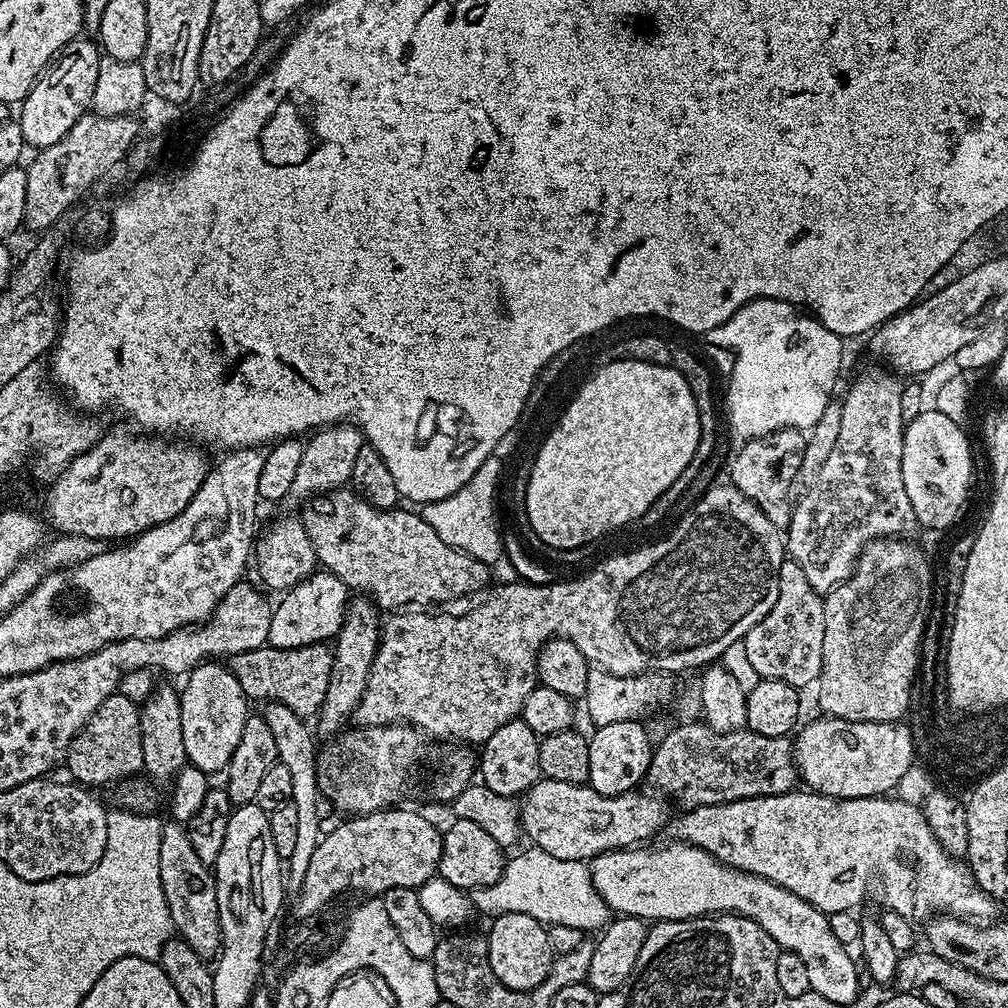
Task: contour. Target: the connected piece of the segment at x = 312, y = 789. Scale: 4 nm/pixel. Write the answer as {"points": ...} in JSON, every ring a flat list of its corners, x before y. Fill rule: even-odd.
{"points":[[271,702,263,705,262,715,266,726,270,726,270,731,274,737,274,743,278,746,277,761,282,766,290,770,290,775,294,781,294,790,290,803,298,809,298,839,294,846,294,854,286,861,286,888,289,893,295,894,302,886,302,878,306,878,306,870,310,866,310,857,318,846,322,835,320,828,320,804,322,797,318,786,318,774,316,773,317,749,312,749,312,732,307,728,305,717,294,714,284,704,274,704]]}

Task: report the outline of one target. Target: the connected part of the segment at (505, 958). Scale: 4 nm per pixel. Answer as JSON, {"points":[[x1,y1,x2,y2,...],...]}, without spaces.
{"points":[[506,913,495,917,491,921,492,929,486,932,488,942,488,957,490,958,490,970,498,974,498,982,510,990,525,992,546,974,550,974,554,953,550,946,548,928,528,914]]}

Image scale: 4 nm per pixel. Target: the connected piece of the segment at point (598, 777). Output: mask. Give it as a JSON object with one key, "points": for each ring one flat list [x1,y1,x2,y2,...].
{"points":[[639,719,613,722,595,729,588,736,590,746,590,774,588,787,598,794,617,796,623,792,633,791,639,780,643,781,648,775,648,767,652,761,654,740,648,737]]}

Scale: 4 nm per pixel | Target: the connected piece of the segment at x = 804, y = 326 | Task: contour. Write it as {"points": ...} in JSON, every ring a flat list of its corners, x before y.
{"points":[[752,300,743,304,722,326,714,326,714,330,706,333,706,340,736,351,732,377,728,380,728,420,744,440,755,440,757,436,768,436,783,428,810,430,818,418,822,418,828,401,833,399,835,392,832,391,844,360,845,341,795,304,787,304,784,300]]}

